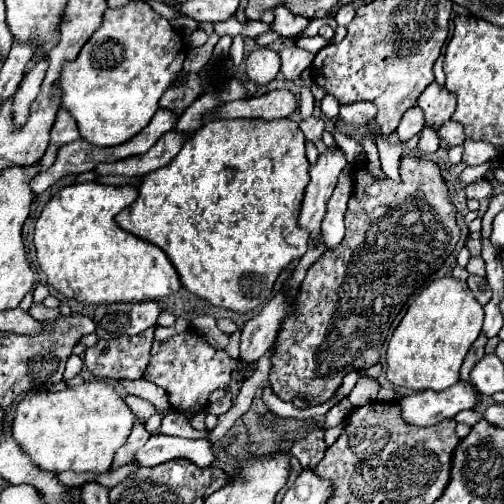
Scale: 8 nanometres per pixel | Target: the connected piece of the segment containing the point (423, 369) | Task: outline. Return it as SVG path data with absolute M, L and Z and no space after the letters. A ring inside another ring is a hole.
M454 277L436 279L410 305L388 343L388 379L396 387L406 387L410 391L424 391L424 385L434 385L430 387L432 391L452 387L458 383L458 371L468 349L482 331L482 321L484 309L466 281Z

